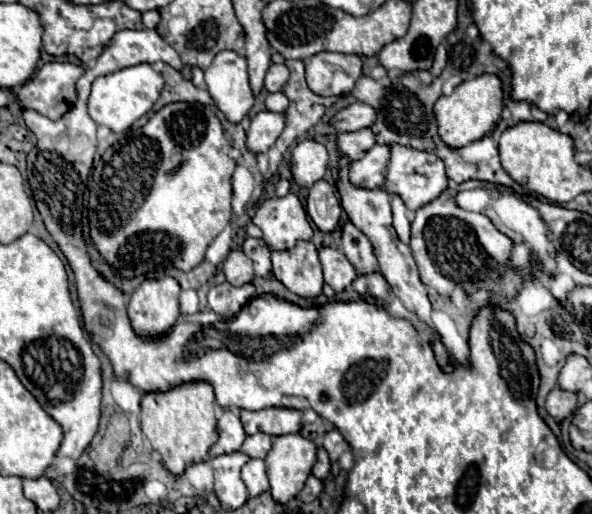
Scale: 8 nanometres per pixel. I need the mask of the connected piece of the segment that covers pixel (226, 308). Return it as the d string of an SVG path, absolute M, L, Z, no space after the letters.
M223 282L219 286L211 286L209 290L209 308L223 316L231 318L235 316L251 298L255 296L255 286L253 284L243 284L239 288L231 286L229 282Z

